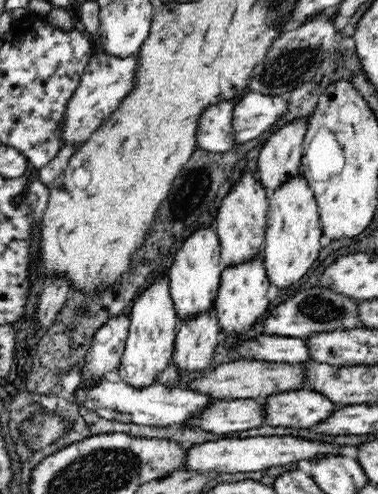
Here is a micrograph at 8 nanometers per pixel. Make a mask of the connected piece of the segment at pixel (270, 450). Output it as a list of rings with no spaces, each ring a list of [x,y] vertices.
[[[230,435],[215,441],[209,441],[187,452],[187,466],[183,470],[192,468],[199,472],[259,472],[275,467],[285,467],[300,461],[313,462],[313,460],[325,460],[333,456],[343,456],[342,447],[345,444],[333,444],[328,441],[306,439],[298,436],[255,436]]]

